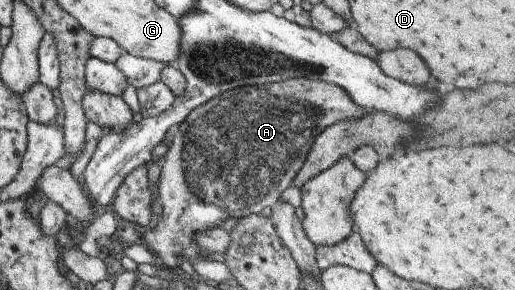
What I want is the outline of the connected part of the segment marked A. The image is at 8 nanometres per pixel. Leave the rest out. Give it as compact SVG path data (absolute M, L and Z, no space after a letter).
M306 78L231 89L196 106L176 126L171 146L160 160L157 200L162 215L146 228L144 246L151 246L167 266L175 264L179 256L195 260L207 255L193 242L193 233L219 227L229 216L237 219L273 207L301 168L314 138L332 124L359 120L364 110L337 85Z

